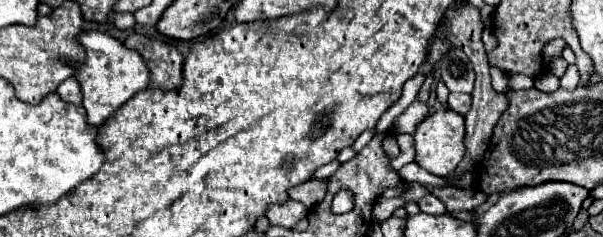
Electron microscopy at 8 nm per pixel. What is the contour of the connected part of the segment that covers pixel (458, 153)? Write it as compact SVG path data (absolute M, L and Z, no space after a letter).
M452 109L436 111L428 115L414 131L414 151L416 151L416 163L426 169L432 175L450 175L456 165L464 157L464 121L462 115L454 113Z

